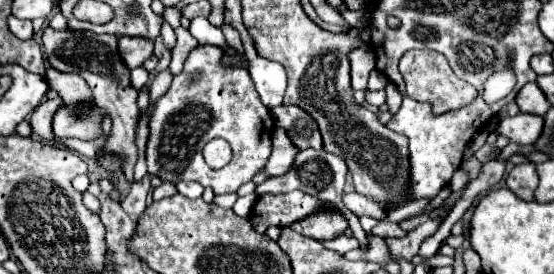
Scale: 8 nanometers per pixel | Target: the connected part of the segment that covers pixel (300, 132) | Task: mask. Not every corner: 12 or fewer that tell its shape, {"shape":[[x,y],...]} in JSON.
{"shape":[[295,106],[271,110],[301,150],[323,148],[311,114]]}

